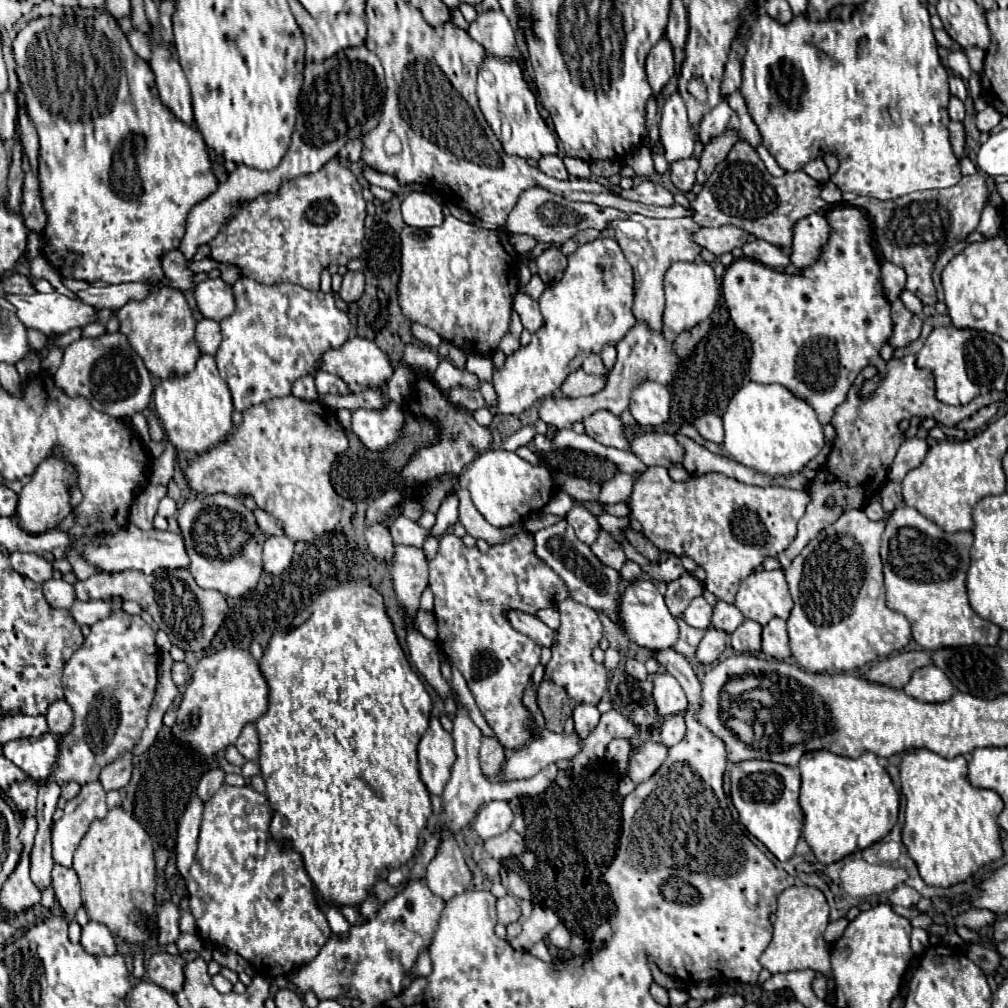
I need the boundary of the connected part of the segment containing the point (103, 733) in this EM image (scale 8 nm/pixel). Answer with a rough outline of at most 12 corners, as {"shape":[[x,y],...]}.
{"shape":[[123,609],[65,663],[73,731],[39,787],[31,879],[51,885],[61,785],[131,751],[155,697],[155,631]]}

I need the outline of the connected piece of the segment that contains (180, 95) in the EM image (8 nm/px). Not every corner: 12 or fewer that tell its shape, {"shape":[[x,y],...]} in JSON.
{"shape":[[163,45],[149,61],[161,101],[193,123],[191,91],[179,61]]}

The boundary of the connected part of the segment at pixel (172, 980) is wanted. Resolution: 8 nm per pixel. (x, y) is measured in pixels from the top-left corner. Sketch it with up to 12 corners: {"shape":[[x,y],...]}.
{"shape":[[157,953],[147,965],[147,977],[169,993],[181,991],[185,961],[179,955]]}

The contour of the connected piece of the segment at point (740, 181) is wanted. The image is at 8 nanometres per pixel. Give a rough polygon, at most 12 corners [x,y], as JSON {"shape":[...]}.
{"shape":[[739,139],[691,205],[791,247],[795,221],[821,211],[805,171],[773,177]]}

